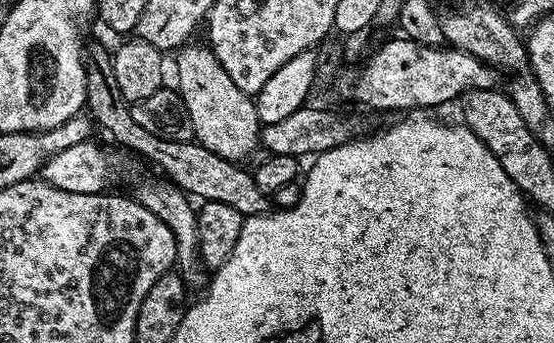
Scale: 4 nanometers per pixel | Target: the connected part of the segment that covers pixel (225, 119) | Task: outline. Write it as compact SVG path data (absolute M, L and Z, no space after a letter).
M184 45L174 52L175 79L179 96L189 109L189 121L193 121L194 142L211 150L218 157L243 161L260 146L261 124L254 98L248 92L233 85L233 77L225 73L221 61L211 52L210 46Z

